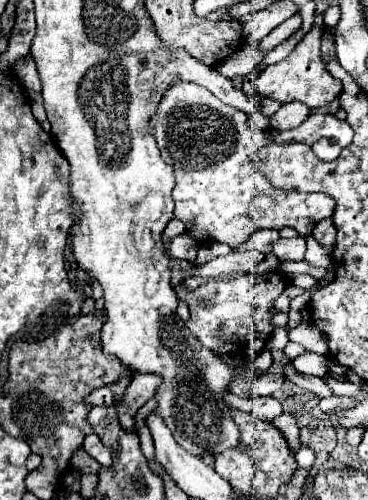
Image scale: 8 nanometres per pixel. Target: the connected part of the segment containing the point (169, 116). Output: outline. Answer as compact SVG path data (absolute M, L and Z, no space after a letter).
M176 82L174 86L166 90L164 98L158 104L156 114L150 118L148 134L156 138L162 158L174 168L174 176L176 176L174 218L184 222L186 234L194 238L196 242L202 242L202 240L222 242L222 244L228 244L232 250L238 248L246 238L250 238L252 232L258 228L280 230L284 227L291 227L304 238L311 236L314 227L322 218L328 218L334 214L334 206L336 206L334 198L322 192L304 194L296 190L286 192L270 188L266 178L260 176L258 170L252 166L250 156L262 146L276 142L274 130L272 130L272 136L270 132L252 130L248 128L244 116L246 116L244 112L234 110L232 106L224 104L208 88L200 84Z

